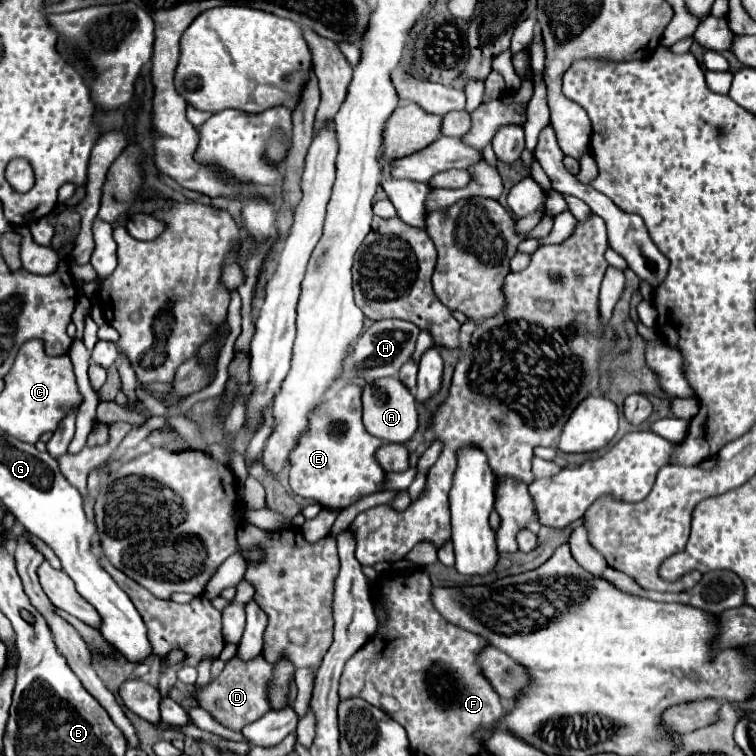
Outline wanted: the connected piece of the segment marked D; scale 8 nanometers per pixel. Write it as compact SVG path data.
M234 655L220 677L208 683L204 689L196 689L198 703L208 709L222 725L248 725L256 719L260 719L264 713L268 713L268 701L266 701L266 683L272 675L272 665L264 659L264 655L256 655L250 661L242 661L238 655Z

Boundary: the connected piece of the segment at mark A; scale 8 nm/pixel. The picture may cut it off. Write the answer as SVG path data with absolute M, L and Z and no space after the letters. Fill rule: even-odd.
M384 377L376 379L374 383L366 383L362 387L362 415L364 415L364 425L366 431L384 443L404 443L408 441L414 431L418 429L418 413L416 413L416 399L400 383L398 377Z

